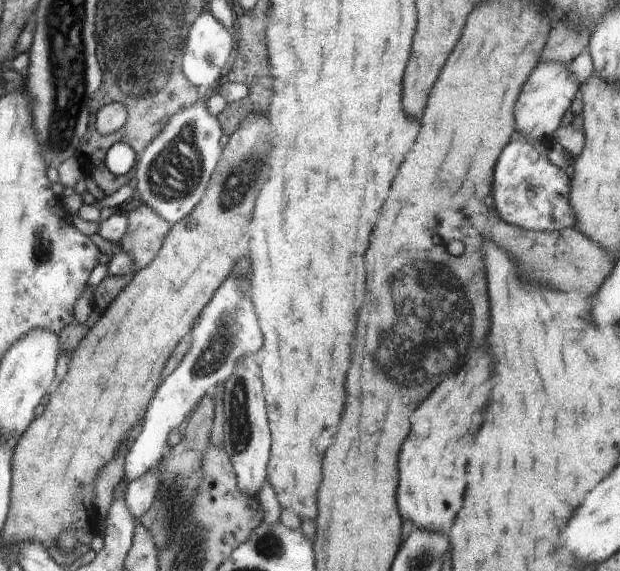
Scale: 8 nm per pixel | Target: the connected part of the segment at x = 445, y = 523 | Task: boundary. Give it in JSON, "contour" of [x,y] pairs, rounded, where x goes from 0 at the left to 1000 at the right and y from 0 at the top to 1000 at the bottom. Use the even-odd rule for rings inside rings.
{"contour":[[[776,608],[756,622],[756,632],[744,650],[724,657],[666,723],[663,755],[647,779],[644,804],[644,856],[640,888],[648,912],[663,912],[668,926],[687,928],[724,939],[734,902],[747,888],[747,863],[753,856],[750,814],[753,779],[763,776],[773,741],[779,737],[779,716],[785,709],[785,688],[792,681],[792,629]]]}

